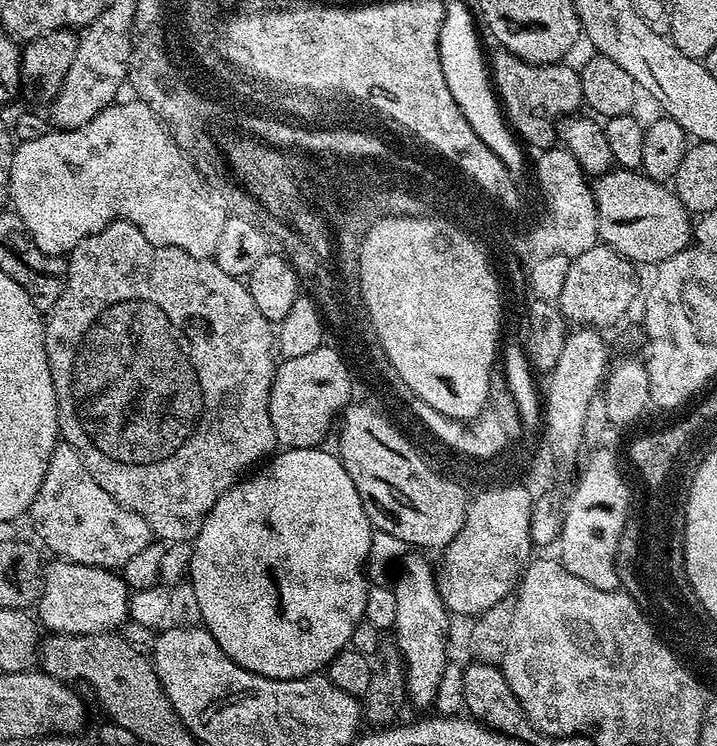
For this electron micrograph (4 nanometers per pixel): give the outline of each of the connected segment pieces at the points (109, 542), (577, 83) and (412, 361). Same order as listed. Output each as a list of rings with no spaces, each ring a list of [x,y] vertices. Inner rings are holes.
[[[60,442],[56,449],[50,454],[50,462],[46,466],[46,478],[42,478],[42,486],[34,498],[30,509],[32,516],[32,528],[36,531],[36,536],[49,548],[53,557],[69,560],[82,566],[94,566],[95,568],[107,568],[109,570],[123,569],[134,554],[139,554],[141,550],[146,550],[146,546],[153,543],[154,537],[152,527],[142,518],[142,514],[134,514],[134,510],[126,510],[98,482],[94,482],[94,474],[86,470],[78,450],[74,446]]]
[[[496,50],[496,53],[493,56],[491,53],[490,56],[490,76],[513,133],[525,145],[533,144],[536,150],[553,147],[558,136],[558,128],[552,123],[579,113],[584,104],[580,73],[575,67],[571,68],[568,62],[531,64],[514,54]]]
[[[388,220],[384,228],[376,228],[376,236],[372,236],[371,242],[364,244],[364,285],[360,288],[360,297],[366,312],[376,316],[375,336],[385,351],[386,358],[397,371],[398,378],[406,382],[418,398],[422,398],[422,401],[450,419],[473,421],[489,405],[491,372],[497,363],[498,345],[501,343],[499,282],[501,284],[496,272],[488,276],[488,268],[484,265],[484,260],[480,260],[480,252],[476,252],[476,248],[472,248],[471,242],[464,240],[460,232],[452,232],[448,224],[432,224],[432,220]]]

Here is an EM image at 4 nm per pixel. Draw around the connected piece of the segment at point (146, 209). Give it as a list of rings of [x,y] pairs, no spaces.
[[[133,99],[125,104],[114,102],[94,114],[86,126],[52,130],[44,138],[15,145],[10,162],[10,208],[26,226],[38,250],[64,258],[82,238],[98,234],[116,220],[128,220],[158,246],[174,246],[203,260],[215,257],[218,238],[222,235],[220,220],[226,220],[227,216],[212,200],[200,200],[200,184],[196,184],[192,168],[188,168],[160,131],[148,103]]]

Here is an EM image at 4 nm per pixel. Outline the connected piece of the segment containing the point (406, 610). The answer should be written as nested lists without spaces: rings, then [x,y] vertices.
[[[410,552],[400,563],[397,580],[392,586],[396,596],[396,620],[392,634],[405,663],[407,699],[411,705],[429,709],[438,694],[445,666],[450,662],[446,634],[452,616],[442,602],[435,569],[422,556],[425,555]]]

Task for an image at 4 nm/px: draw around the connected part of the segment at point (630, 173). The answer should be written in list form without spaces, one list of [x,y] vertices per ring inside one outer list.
[[[613,167],[602,176],[595,177],[596,210],[598,212],[599,243],[606,244],[620,256],[631,260],[633,265],[650,264],[657,266],[671,255],[692,244],[694,220],[675,191],[667,183],[651,180],[643,171]]]

